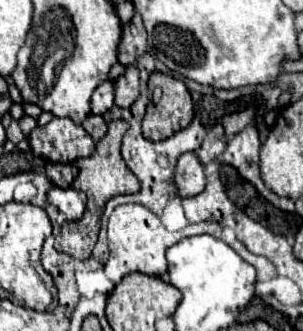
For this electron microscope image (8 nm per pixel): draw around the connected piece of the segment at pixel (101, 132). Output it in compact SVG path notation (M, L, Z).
M90 115L90 117L82 123L82 127L90 133L90 137L92 137L94 141L100 141L100 139L106 135L106 131L108 131L108 127L106 127L106 123L104 123L104 119L102 119L100 115Z

